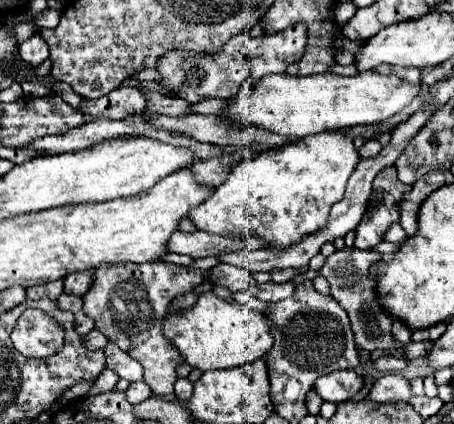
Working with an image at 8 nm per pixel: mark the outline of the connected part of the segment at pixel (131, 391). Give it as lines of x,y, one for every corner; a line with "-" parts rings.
135,381
135,383
129,385
129,389
125,391
125,395
127,395
127,401
135,405
135,403
141,403
141,401
149,399
151,391
149,391
149,385
145,381

